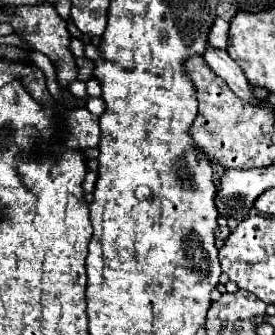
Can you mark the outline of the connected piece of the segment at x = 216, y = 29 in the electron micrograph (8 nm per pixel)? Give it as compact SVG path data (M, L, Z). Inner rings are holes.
M216 17L214 25L212 25L212 31L210 31L208 45L210 47L216 47L220 51L226 51L228 49L228 21Z

